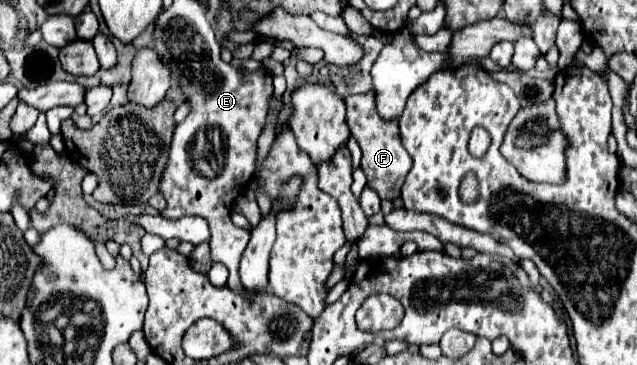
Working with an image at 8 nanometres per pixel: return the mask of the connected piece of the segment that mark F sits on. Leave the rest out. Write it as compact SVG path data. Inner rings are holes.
M356 94L346 98L346 108L348 108L348 126L352 134L356 136L360 148L362 148L362 170L368 178L368 186L378 192L380 198L394 200L400 196L402 182L408 174L408 154L400 142L398 134L398 122L386 122L378 118L376 106L374 106L374 94ZM360 100L360 102L358 102Z

